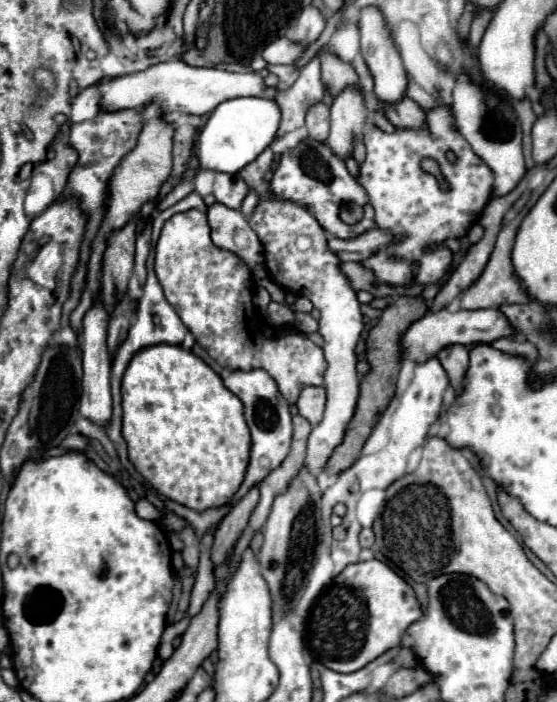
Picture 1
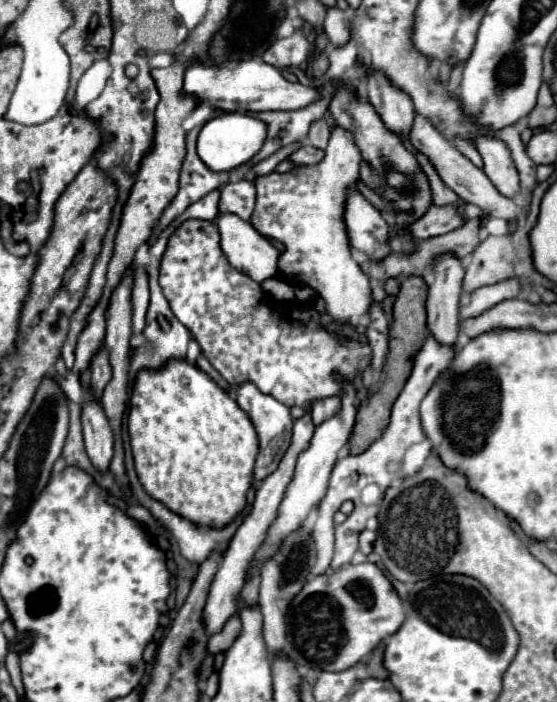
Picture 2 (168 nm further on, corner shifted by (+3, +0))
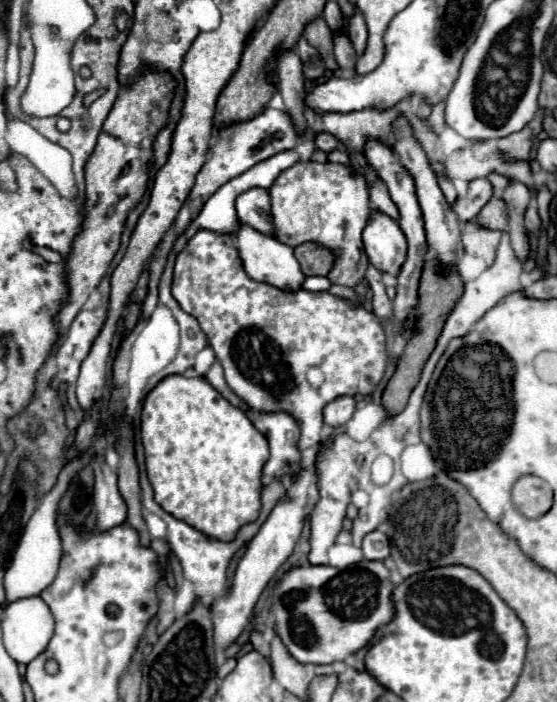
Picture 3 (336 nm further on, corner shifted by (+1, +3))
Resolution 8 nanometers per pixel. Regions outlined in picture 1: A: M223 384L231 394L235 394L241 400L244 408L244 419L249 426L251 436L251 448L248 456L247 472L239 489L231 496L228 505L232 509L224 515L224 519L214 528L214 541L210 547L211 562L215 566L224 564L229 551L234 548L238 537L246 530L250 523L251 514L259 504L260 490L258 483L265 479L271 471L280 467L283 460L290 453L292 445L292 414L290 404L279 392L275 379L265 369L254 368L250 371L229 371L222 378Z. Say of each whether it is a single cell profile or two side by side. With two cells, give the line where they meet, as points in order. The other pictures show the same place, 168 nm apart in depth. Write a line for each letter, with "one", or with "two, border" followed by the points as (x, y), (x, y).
A: two, border (257, 484), (254, 483), (232, 506)

